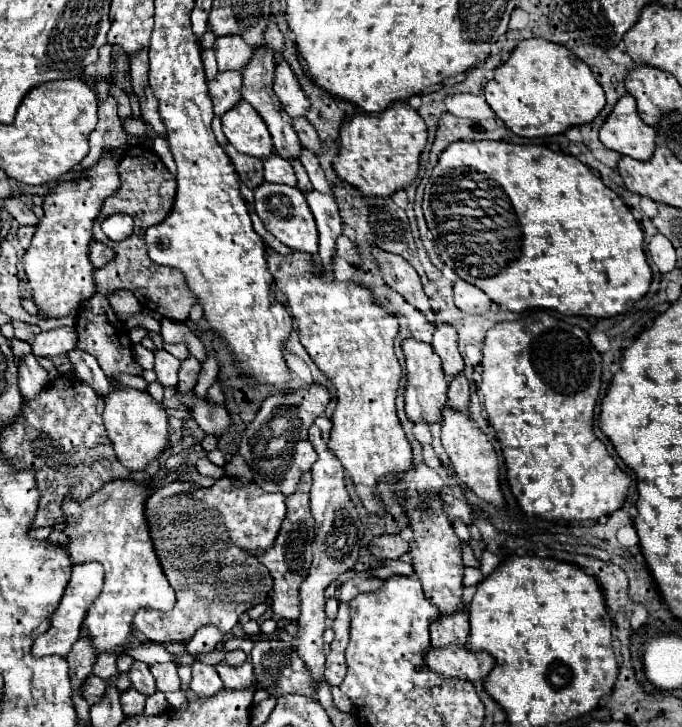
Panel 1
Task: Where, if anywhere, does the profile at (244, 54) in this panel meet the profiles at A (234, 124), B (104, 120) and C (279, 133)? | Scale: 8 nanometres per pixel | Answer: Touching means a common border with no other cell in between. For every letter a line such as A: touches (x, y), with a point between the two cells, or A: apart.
A: apart
B: apart
C: touches (248, 61)

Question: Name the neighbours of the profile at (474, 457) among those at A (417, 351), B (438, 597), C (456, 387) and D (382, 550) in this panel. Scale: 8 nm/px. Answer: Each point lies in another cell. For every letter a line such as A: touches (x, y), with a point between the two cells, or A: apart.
A: touches (442, 414)
B: apart
C: touches (456, 410)
D: apart

